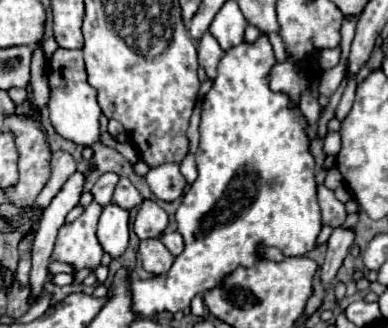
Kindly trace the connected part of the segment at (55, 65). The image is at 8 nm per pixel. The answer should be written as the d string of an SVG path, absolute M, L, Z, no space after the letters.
M57 49L49 59L49 101L47 101L51 123L59 135L65 139L89 147L99 141L99 117L101 107L97 103L97 91L87 83L85 65L83 65L83 51L75 49Z

